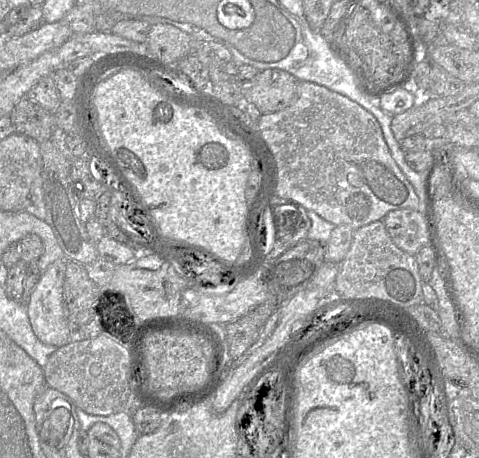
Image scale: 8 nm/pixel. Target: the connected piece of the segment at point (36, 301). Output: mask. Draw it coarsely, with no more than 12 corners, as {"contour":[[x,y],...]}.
{"contour":[[66,259],[42,273],[26,302],[47,345],[69,343],[64,310]]}

